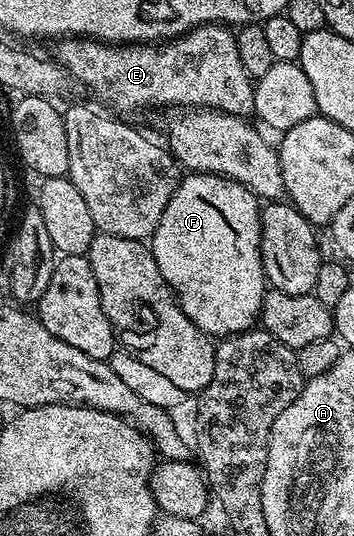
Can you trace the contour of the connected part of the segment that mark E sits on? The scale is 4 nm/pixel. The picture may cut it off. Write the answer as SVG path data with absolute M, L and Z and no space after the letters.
M217 22L194 26L188 34L180 34L178 38L158 44L116 44L100 42L98 38L64 36L54 43L53 58L71 74L79 86L83 85L93 97L100 98L104 107L112 106L107 108L123 116L131 116L127 114L134 110L147 110L150 106L167 106L203 107L246 119L255 112L255 82L249 72L245 72L245 64L241 64L241 52L237 52L235 36L234 29Z

